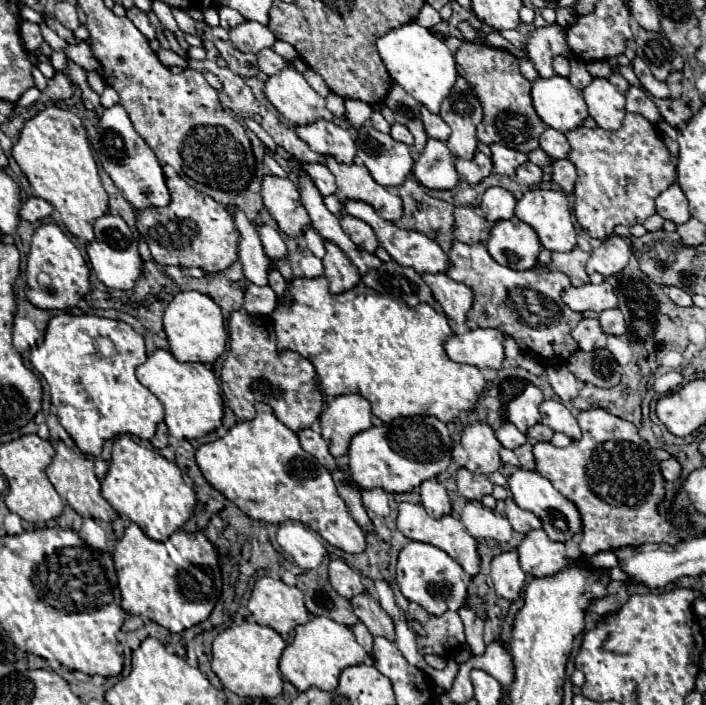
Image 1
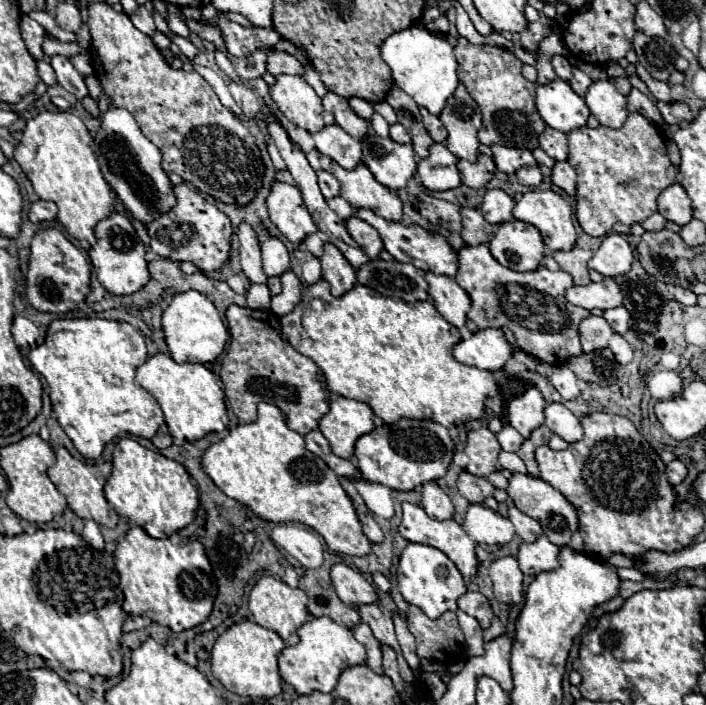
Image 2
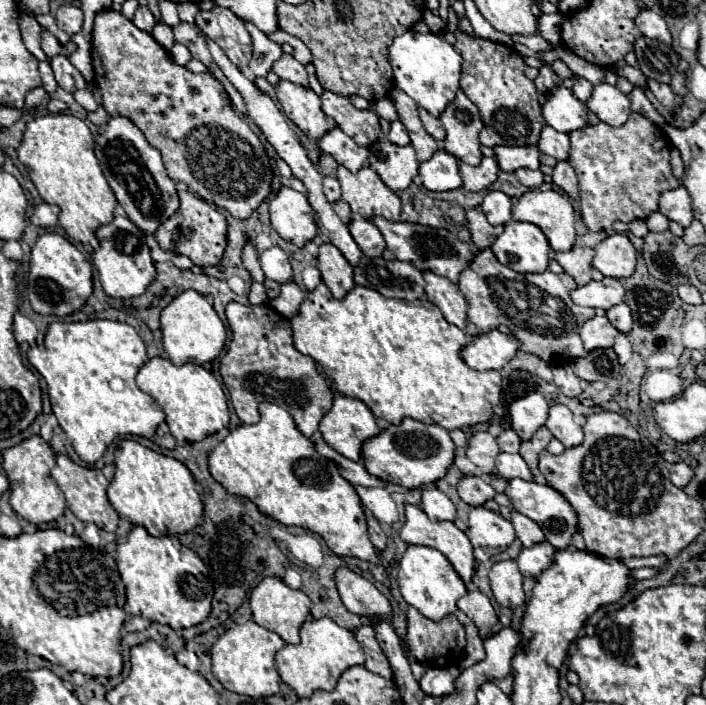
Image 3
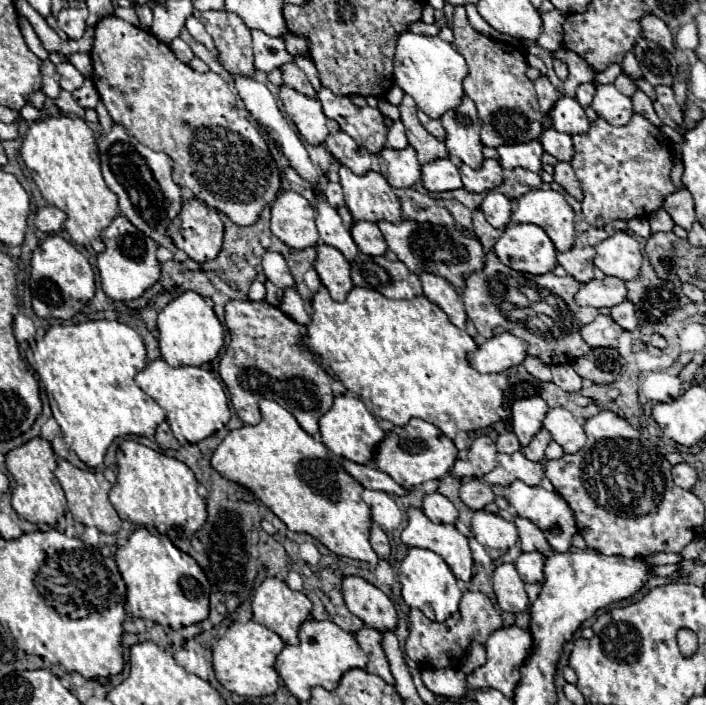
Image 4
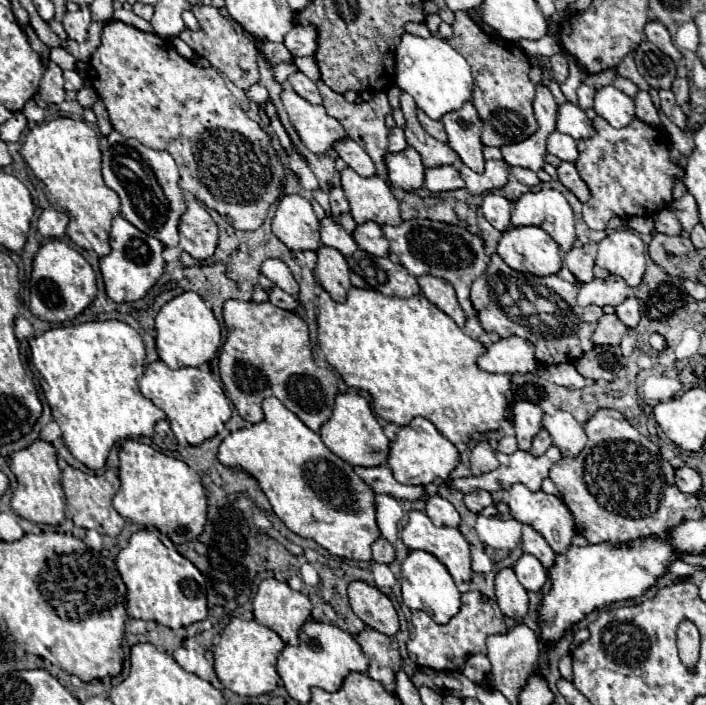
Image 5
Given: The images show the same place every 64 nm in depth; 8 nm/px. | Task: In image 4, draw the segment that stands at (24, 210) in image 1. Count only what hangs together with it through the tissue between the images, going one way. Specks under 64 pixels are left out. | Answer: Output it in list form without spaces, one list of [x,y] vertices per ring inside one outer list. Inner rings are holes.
[[[44,206],[36,212],[36,220],[34,220],[34,226],[42,232],[58,232],[62,228],[62,222],[64,222],[66,214],[54,206]]]

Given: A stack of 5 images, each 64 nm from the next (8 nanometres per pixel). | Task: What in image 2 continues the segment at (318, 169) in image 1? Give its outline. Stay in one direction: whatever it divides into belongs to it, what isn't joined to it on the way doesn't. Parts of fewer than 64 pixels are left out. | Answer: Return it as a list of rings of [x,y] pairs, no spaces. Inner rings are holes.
[[[318,170],[316,176],[318,176],[318,186],[320,186],[324,198],[332,198],[332,196],[338,196],[338,194],[340,194],[338,180],[336,180],[330,172],[326,172],[326,170]]]

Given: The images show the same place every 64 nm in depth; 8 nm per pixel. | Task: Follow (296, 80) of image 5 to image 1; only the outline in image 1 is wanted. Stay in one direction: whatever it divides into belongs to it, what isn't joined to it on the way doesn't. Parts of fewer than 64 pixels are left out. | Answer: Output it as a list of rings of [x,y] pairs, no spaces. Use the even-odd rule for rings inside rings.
[[[264,48],[264,50],[260,50],[260,52],[256,54],[256,58],[258,58],[258,66],[260,66],[260,70],[266,72],[268,76],[278,74],[282,68],[288,66],[286,60],[284,60],[282,56],[278,56],[272,48]]]

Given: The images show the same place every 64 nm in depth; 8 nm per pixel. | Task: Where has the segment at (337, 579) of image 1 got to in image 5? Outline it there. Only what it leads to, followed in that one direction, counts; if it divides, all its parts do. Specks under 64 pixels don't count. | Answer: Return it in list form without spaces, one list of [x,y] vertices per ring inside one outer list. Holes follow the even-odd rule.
[[[354,580],[348,584],[348,600],[352,612],[370,628],[394,636],[398,632],[398,614],[386,594],[382,594],[376,586],[370,586],[362,580]]]

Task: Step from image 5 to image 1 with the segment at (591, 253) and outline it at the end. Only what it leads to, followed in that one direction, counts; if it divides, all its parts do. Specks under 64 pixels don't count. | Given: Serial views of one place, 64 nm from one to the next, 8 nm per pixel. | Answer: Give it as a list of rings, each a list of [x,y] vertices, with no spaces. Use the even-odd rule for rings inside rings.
[[[574,248],[572,252],[554,252],[550,262],[544,266],[544,264],[536,264],[534,268],[546,268],[546,270],[552,270],[552,272],[564,272],[568,278],[570,278],[570,284],[572,286],[582,286],[582,284],[588,284],[590,278],[584,270],[584,264],[586,260],[590,258],[588,252],[582,252],[580,248]]]

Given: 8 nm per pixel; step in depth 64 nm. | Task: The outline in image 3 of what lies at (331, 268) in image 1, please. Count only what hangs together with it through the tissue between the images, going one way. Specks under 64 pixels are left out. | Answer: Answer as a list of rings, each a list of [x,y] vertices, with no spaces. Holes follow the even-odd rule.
[[[322,244],[318,254],[318,270],[324,284],[330,288],[334,298],[344,298],[350,288],[354,288],[352,266],[342,256],[342,252],[332,244]]]

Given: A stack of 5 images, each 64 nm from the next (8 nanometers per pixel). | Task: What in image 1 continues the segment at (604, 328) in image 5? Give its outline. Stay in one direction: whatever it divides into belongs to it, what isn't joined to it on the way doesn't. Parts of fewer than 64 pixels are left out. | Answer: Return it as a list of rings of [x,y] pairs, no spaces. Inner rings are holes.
[[[594,318],[580,320],[580,324],[576,324],[576,328],[572,328],[572,338],[578,342],[580,350],[584,350],[584,352],[606,346],[606,334],[602,332],[600,322]]]

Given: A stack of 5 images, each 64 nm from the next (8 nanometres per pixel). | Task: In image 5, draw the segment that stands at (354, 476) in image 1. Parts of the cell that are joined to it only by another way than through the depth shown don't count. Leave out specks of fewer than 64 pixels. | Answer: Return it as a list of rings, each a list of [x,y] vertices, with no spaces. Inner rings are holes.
[[[414,418],[408,426],[402,426],[396,434],[396,440],[390,442],[388,452],[388,466],[394,474],[394,478],[402,484],[410,486],[426,486],[436,478],[448,480],[448,474],[454,470],[454,466],[460,462],[460,454],[456,446],[444,438],[436,426],[426,418]]]

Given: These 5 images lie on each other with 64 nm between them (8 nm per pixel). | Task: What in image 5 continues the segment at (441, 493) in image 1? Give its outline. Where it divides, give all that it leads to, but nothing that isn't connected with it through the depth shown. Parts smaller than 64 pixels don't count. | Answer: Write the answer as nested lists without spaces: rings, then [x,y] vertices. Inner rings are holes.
[[[434,494],[426,500],[426,514],[436,526],[452,526],[456,528],[460,524],[460,514],[456,508],[442,496]]]

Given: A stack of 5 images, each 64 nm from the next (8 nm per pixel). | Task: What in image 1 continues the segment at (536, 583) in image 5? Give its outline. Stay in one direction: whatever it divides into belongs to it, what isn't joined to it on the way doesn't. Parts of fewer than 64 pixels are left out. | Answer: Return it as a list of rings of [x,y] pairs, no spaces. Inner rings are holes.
[[[544,530],[528,532],[518,546],[518,556],[522,570],[536,578],[554,576],[574,564],[574,560],[566,554],[564,544],[550,540]]]

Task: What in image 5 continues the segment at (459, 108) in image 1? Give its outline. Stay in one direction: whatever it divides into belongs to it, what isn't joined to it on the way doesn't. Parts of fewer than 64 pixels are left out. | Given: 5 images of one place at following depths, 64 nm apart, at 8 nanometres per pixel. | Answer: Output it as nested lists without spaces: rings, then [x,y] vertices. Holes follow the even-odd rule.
[[[466,102],[460,110],[448,112],[442,118],[442,124],[448,134],[448,146],[460,156],[460,160],[474,172],[484,172],[484,156],[480,130],[482,122],[476,114],[472,102]]]

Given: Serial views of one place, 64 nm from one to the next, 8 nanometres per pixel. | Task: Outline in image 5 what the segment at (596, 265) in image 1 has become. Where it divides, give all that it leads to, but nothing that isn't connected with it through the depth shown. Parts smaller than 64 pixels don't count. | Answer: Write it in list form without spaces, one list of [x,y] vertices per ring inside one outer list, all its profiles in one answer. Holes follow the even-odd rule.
[[[616,230],[598,242],[596,264],[610,274],[624,278],[628,286],[638,286],[646,270],[644,242],[634,230]]]

